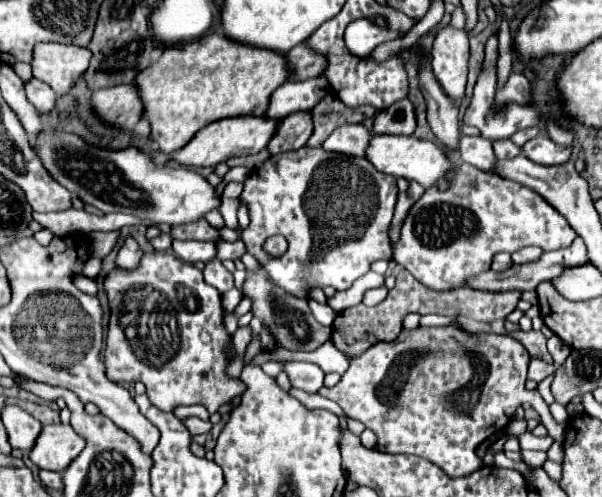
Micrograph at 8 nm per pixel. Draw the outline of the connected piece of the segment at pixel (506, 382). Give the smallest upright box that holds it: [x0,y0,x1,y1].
[319,326,565,478]

